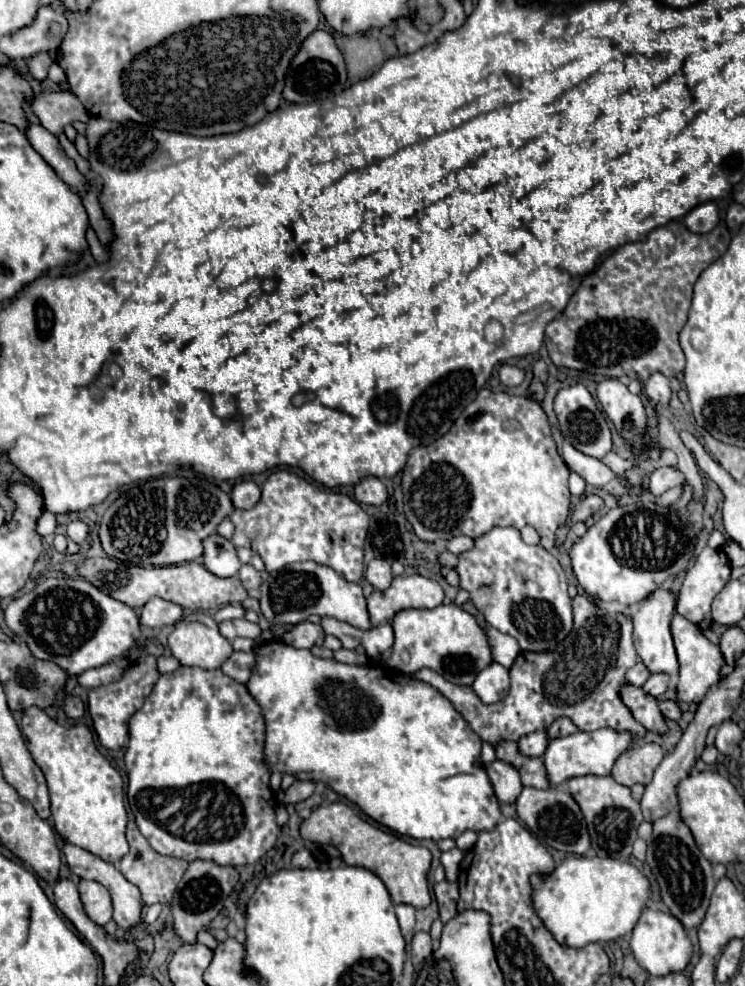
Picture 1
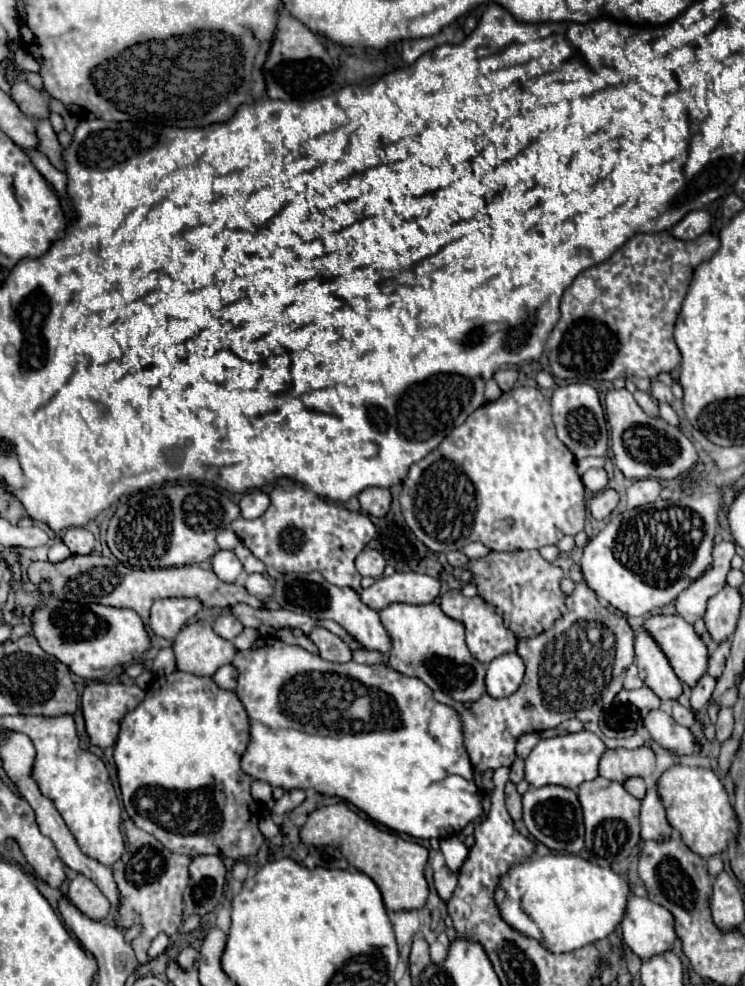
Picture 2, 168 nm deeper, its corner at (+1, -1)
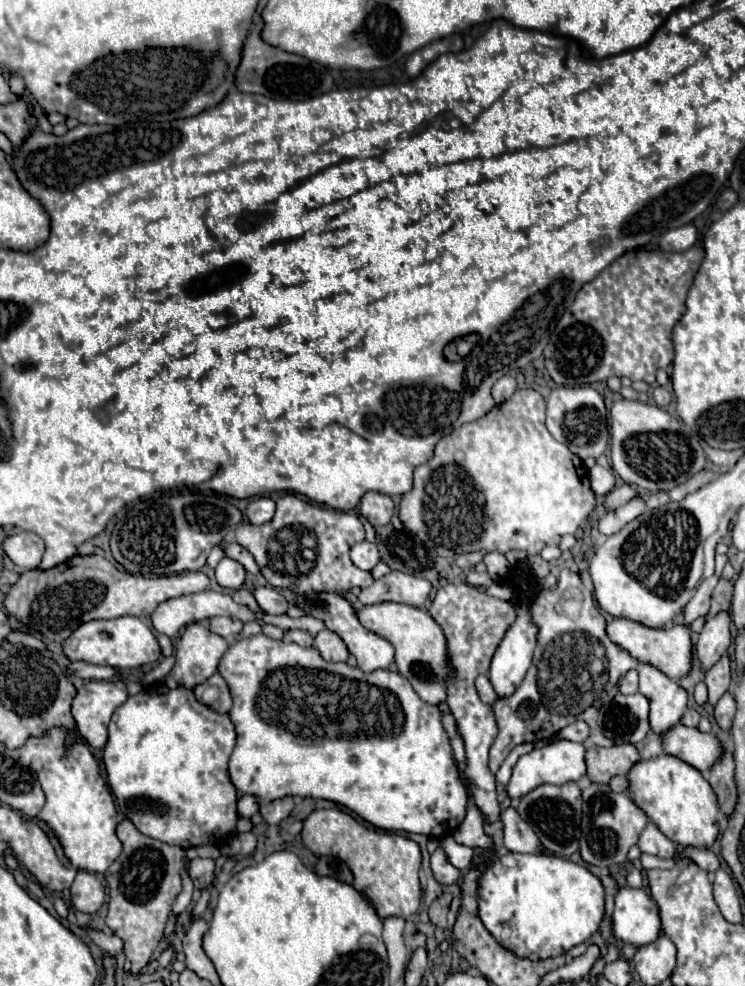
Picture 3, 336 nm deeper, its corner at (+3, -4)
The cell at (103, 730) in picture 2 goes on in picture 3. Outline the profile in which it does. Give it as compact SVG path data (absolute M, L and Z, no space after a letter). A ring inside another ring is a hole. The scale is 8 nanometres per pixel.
M90 681L78 689L72 701L76 729L90 747L102 749L108 741L108 721L112 713L128 699L122 681Z

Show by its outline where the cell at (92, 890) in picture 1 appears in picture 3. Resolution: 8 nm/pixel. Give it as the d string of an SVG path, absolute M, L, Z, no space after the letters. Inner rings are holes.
M78 871L72 887L72 905L82 913L96 913L104 905L106 891L102 883L88 871Z

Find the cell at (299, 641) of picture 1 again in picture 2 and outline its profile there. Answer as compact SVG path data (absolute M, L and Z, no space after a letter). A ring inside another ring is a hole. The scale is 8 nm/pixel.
M314 628L310 632L310 638L318 646L320 656L324 660L330 660L330 662L348 662L348 660L352 660L350 646L340 636L336 636L336 634L332 634L324 628Z

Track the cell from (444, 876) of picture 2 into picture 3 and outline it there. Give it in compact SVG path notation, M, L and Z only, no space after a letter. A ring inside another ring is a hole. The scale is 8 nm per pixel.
M442 847L436 849L436 853L432 855L432 873L434 873L434 879L440 883L440 885L452 885L460 879L460 871L444 857L444 851Z

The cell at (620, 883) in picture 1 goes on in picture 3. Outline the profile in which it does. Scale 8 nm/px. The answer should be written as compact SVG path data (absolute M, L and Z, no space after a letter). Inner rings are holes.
M506 853L482 875L478 915L486 929L518 957L548 959L570 951L600 931L606 891L586 867L556 855Z

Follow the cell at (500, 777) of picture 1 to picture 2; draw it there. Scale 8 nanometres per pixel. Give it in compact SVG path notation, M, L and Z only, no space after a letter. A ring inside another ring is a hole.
M512 782L506 784L506 808L512 816L512 820L520 820L522 818L522 804L520 804L520 796L516 792L516 786Z

